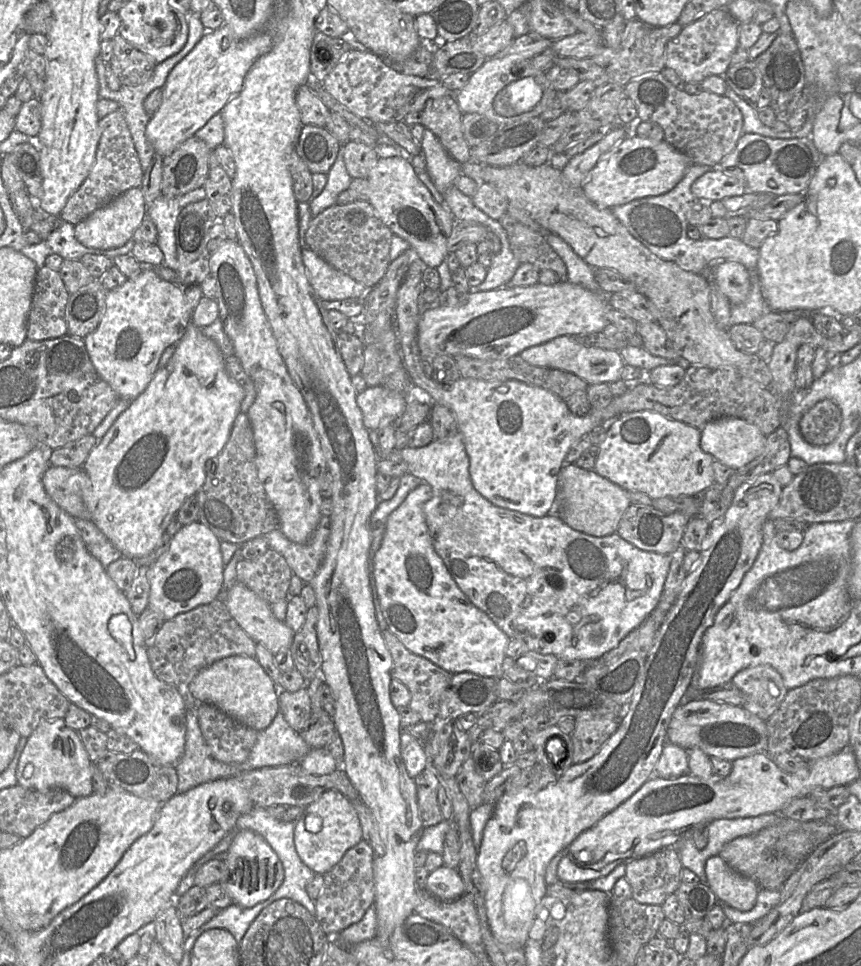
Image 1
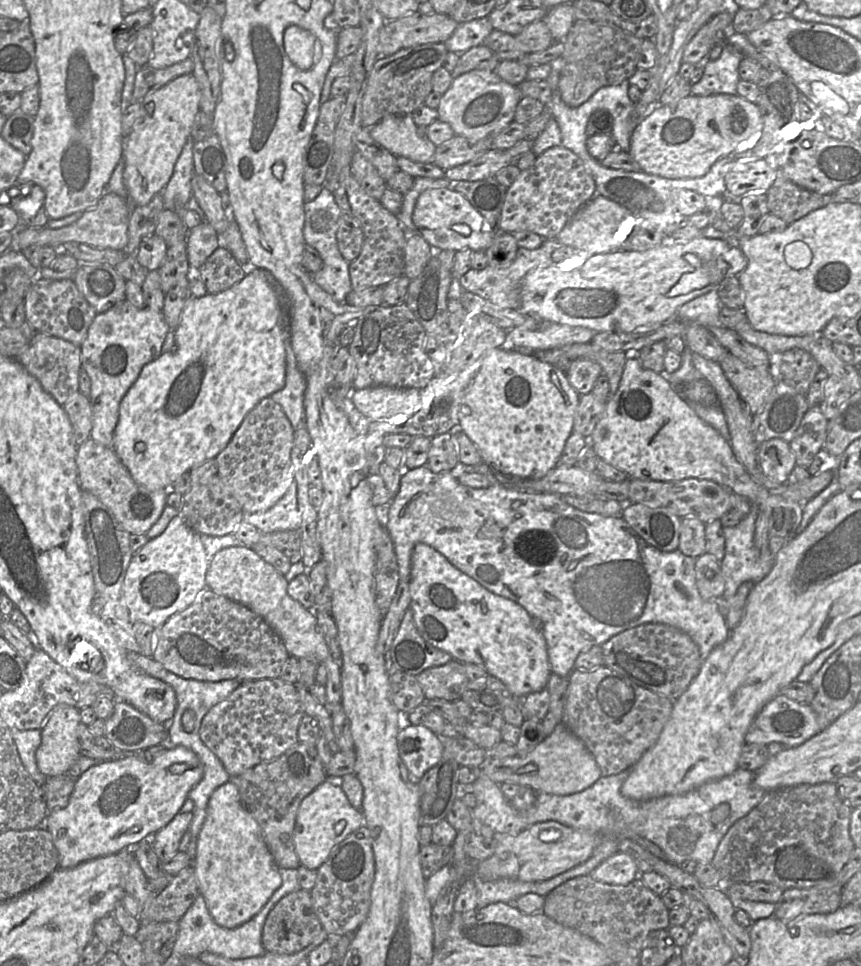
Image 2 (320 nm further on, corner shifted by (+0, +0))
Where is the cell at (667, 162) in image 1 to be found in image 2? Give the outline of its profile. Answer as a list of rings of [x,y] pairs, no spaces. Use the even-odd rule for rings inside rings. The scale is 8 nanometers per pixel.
[[[690,95],[675,108],[659,106],[639,121],[630,140],[629,154],[649,176],[694,181],[707,175],[718,161],[753,148],[764,127],[765,117],[760,107],[739,95]]]

